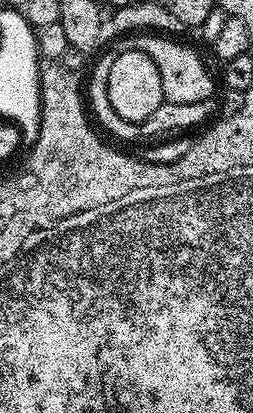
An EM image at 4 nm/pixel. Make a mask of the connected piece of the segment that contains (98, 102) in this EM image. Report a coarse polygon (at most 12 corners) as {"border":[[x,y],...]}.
{"border":[[132,33],[91,68],[86,103],[101,128],[113,119],[110,65],[127,51],[158,65],[165,103],[217,93],[204,59],[179,38]]}

